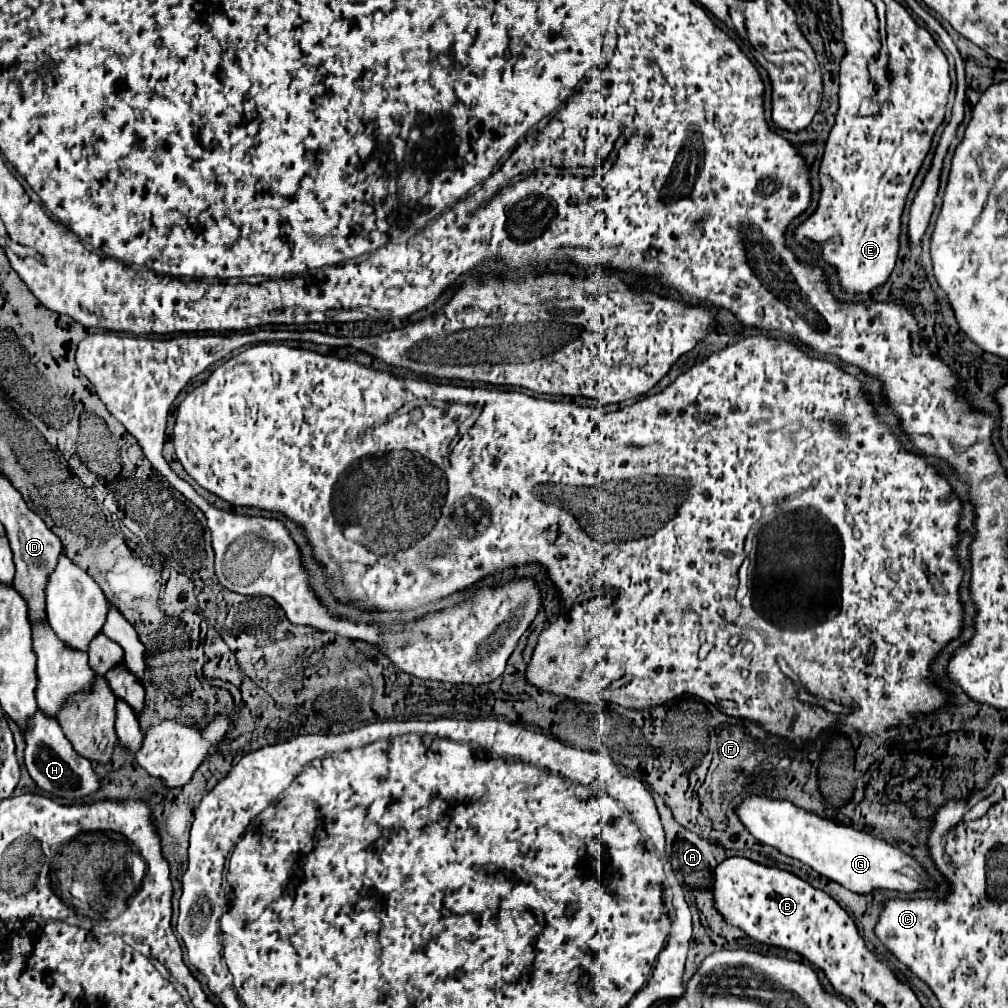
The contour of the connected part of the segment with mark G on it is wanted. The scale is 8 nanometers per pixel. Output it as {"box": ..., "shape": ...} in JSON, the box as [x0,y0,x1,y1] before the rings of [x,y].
{"box":[734,795,926,893],"shape":[[[750,795],[742,799],[734,813],[744,827],[764,845],[776,847],[780,853],[810,865],[820,875],[844,885],[854,893],[868,893],[872,889],[896,889],[912,893],[926,887],[926,871],[904,851],[868,833],[856,831],[848,825],[838,825],[816,813],[802,811],[802,807],[784,799],[766,799],[764,795]]]}

